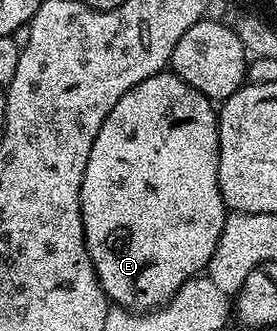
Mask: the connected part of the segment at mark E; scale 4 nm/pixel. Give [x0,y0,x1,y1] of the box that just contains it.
[81,71,227,311]

